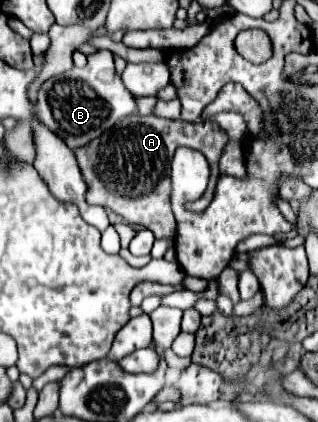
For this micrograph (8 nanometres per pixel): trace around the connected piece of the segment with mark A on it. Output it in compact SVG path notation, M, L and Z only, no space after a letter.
M130 115L122 123L108 129L98 139L90 141L84 147L74 149L82 177L88 185L86 201L90 205L108 207L114 213L122 215L128 223L142 225L154 233L156 239L170 237L170 163L178 147L190 147L200 151L210 163L210 183L204 195L196 201L186 203L188 211L204 211L214 195L218 181L218 161L228 137L214 121L188 123L188 121L170 121L156 115Z

